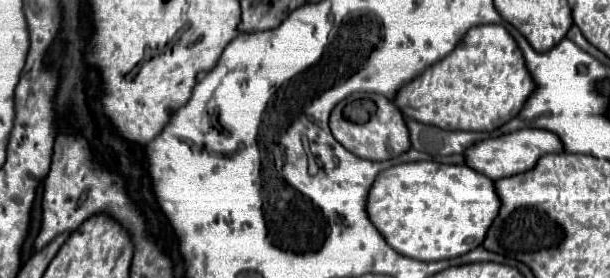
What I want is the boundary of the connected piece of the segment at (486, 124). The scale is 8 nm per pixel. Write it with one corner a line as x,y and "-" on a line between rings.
477,25
471,27
467,35
463,35
463,39
447,57
427,67
427,71
423,71
413,81
405,83
397,91
393,103
403,113
403,117
425,125
435,125
449,131
495,131
521,111
523,103
531,95
531,89
535,89
535,83
525,67
523,53
507,29
503,25

